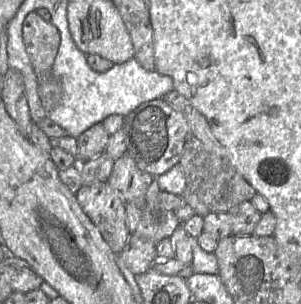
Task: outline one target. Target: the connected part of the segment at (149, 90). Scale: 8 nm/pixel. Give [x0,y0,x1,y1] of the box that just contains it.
[47,20,174,138]

